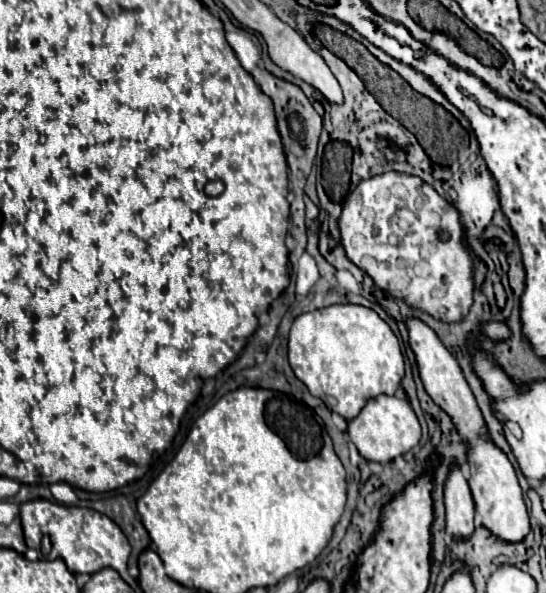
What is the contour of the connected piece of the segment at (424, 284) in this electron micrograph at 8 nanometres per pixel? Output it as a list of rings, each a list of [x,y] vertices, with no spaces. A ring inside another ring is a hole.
[[[390,170],[360,180],[342,202],[338,230],[346,258],[364,270],[382,292],[448,324],[460,322],[468,314],[474,302],[474,264],[472,254],[464,244],[464,226],[460,222],[460,214],[422,178]],[[442,234],[448,234],[448,238],[442,240]]]

